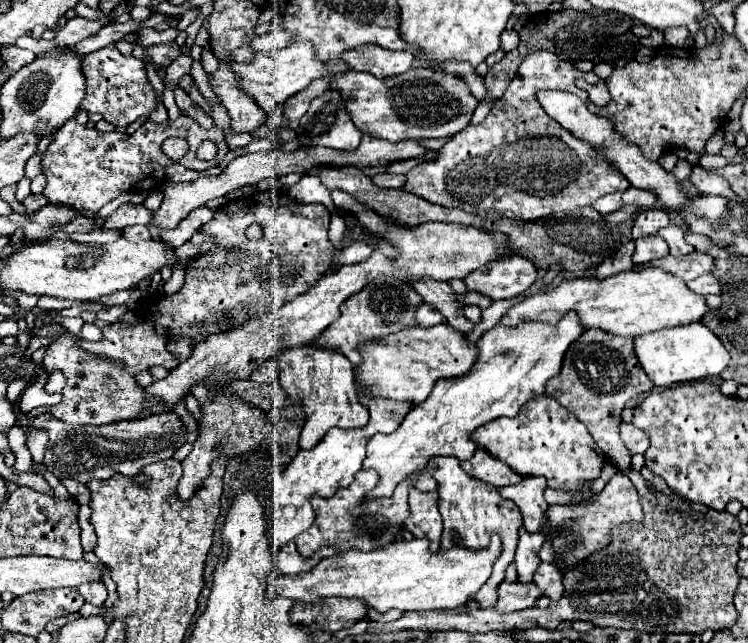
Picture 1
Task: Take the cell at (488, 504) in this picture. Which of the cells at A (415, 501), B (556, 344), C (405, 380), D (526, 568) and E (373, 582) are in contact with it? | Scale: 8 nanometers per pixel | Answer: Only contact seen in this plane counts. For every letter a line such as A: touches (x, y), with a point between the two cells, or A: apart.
A: touches (440, 512)
B: touches (443, 455)
C: apart
D: touches (517, 544)
E: touches (477, 550)

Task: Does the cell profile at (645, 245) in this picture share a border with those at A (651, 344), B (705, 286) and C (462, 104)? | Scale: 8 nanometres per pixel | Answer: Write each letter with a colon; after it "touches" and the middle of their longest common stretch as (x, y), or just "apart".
A: apart
B: apart
C: apart

